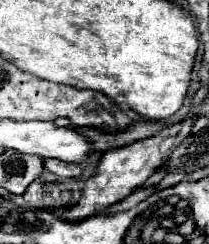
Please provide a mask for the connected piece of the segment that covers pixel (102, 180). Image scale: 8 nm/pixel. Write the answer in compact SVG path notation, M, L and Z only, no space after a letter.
M187 117L185 121L181 121L177 125L165 127L155 137L137 141L137 143L127 145L123 149L111 149L111 151L103 153L95 175L83 185L79 203L75 207L71 207L61 219L71 221L71 223L81 221L81 219L93 217L97 213L103 213L107 207L111 207L111 205L123 201L125 197L129 197L135 189L139 189L157 171L157 167L161 167L165 163L165 155L169 155L169 151L173 151L173 147L177 147L189 135L191 127L193 127L193 119Z

